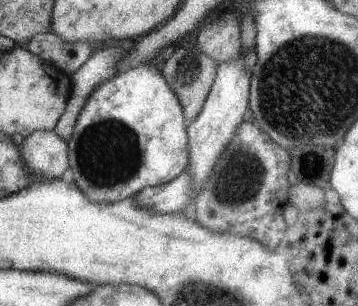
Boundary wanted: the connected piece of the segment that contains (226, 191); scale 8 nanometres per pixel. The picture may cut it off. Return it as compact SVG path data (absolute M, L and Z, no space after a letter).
M242 121L236 126L225 150L218 156L210 175L196 194L195 222L213 233L231 233L258 242L275 251L286 229L283 208L288 203L287 174L289 154L275 144L255 124Z

